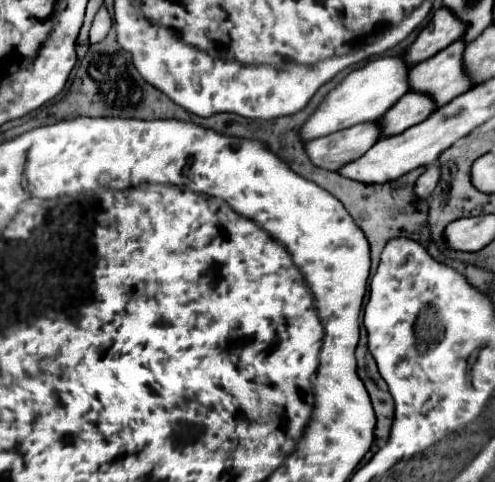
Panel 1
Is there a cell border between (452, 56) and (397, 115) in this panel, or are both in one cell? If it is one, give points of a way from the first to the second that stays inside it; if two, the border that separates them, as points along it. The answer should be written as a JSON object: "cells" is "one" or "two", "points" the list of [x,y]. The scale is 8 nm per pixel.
{"cells":"two","points":[[410,90],[420,91],[421,93],[427,93],[429,97],[432,97],[435,100],[435,103],[437,104],[438,108]]}

